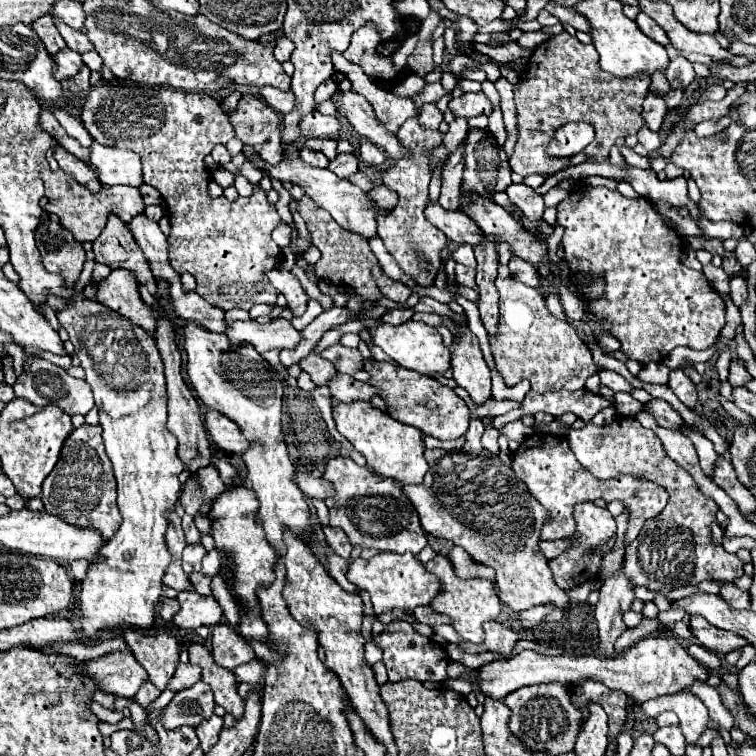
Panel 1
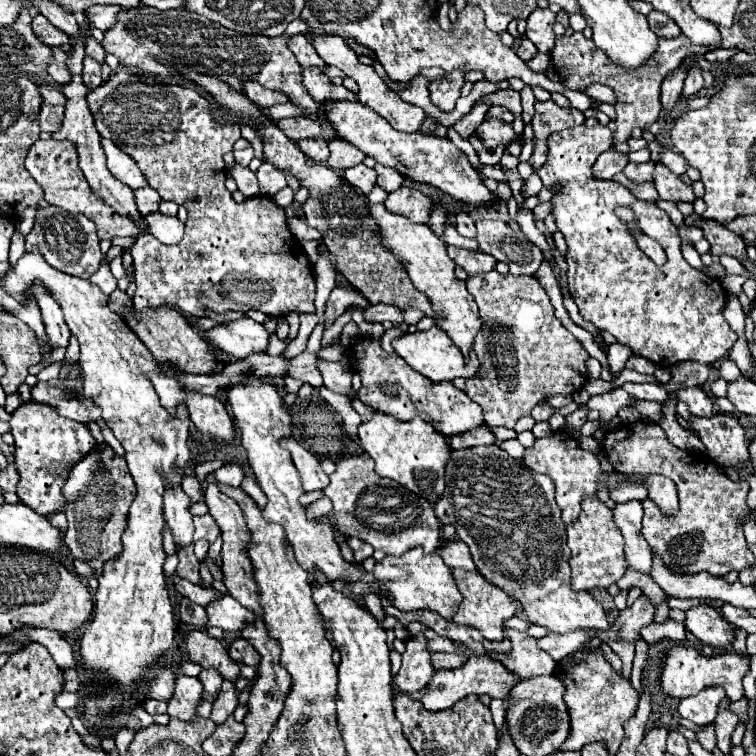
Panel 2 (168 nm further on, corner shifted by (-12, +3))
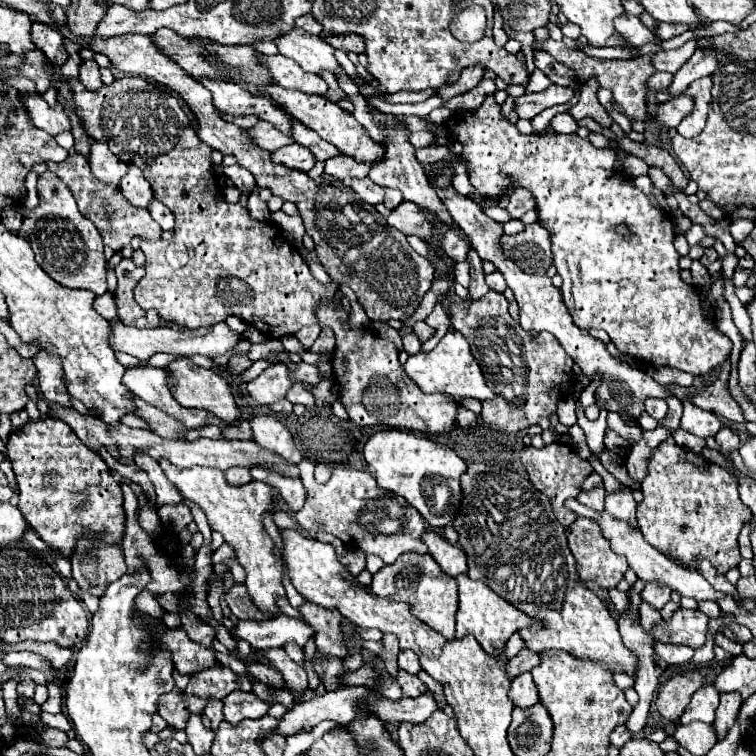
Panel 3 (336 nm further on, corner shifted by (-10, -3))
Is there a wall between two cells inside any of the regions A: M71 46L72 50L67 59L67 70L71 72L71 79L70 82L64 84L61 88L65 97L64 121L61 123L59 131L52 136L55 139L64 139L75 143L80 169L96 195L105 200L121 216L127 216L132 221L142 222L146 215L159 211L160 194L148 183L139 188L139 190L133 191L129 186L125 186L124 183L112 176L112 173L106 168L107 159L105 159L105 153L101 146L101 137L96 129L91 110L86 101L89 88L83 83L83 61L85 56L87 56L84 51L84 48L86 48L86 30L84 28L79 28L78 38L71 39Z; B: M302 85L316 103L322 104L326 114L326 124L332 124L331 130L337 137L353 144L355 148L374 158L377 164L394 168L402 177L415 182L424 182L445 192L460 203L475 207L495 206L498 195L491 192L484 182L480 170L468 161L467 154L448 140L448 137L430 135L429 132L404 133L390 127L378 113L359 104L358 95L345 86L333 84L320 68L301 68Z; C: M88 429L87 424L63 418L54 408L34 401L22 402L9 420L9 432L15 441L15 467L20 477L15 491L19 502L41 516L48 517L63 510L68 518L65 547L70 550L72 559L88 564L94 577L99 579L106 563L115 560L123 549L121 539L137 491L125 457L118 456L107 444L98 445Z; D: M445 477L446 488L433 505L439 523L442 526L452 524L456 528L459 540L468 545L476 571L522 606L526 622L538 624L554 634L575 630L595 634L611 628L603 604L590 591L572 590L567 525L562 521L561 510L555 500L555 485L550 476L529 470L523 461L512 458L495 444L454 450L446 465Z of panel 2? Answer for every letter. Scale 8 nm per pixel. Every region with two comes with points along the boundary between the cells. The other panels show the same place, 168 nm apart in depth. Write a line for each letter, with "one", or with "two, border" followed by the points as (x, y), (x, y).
A: two, border (134, 191), (133, 197), (136, 209), (143, 218)
B: two, border (356, 101), (330, 99), (322, 104)
C: two, border (99, 446), (85, 455), (69, 471), (61, 487), (61, 493), (66, 501), (63, 509)
D: one

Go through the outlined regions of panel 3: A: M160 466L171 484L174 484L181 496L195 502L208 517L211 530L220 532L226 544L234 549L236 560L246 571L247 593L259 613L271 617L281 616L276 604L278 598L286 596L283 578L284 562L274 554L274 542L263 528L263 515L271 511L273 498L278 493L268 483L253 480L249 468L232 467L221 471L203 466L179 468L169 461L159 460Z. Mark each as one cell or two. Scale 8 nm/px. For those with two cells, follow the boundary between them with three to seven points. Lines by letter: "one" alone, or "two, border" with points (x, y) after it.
A: two, border (225, 471), (224, 478), (231, 485), (244, 485), (252, 480)

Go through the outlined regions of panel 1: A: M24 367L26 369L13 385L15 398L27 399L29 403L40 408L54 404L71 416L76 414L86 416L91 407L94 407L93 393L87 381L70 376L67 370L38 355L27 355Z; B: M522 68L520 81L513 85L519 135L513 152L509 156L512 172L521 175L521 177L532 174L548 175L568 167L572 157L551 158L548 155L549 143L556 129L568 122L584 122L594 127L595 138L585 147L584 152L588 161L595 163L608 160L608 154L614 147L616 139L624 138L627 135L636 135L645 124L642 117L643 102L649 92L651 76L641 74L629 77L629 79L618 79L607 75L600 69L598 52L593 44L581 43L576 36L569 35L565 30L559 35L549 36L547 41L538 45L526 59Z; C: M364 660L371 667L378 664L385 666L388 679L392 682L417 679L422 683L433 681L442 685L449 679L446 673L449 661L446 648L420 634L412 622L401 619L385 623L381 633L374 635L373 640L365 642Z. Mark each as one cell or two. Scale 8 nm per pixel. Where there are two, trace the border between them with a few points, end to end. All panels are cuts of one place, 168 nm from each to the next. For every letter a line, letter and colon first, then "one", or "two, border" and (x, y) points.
A: one
B: one
C: two, border (373, 640), (380, 650), (380, 663)

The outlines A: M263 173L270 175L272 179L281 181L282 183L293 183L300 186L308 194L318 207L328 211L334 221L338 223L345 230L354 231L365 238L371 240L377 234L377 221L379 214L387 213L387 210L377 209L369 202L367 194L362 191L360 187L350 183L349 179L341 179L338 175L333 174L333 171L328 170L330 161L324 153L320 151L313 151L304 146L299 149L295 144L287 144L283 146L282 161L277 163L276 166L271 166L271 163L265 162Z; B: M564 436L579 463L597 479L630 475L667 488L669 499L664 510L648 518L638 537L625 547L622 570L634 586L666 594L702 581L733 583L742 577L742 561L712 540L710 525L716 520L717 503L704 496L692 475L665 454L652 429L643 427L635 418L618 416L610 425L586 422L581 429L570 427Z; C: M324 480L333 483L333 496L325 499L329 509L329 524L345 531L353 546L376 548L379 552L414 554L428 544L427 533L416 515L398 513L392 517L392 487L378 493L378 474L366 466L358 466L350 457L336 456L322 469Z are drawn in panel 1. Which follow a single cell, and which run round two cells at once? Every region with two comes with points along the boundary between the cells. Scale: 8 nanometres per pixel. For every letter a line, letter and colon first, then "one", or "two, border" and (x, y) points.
A: two, border (300, 149), (299, 157), (305, 164), (326, 168)
B: one
C: one

